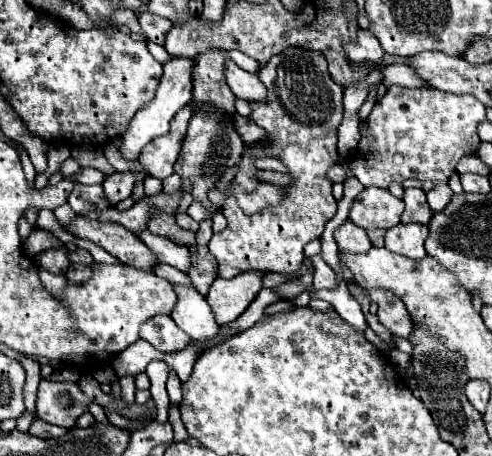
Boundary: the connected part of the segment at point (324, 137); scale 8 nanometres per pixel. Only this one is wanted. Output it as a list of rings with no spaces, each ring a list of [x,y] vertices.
[[[290,47],[274,55],[274,61],[260,65],[256,75],[266,85],[268,95],[264,101],[248,101],[252,109],[248,119],[266,131],[266,139],[244,145],[244,155],[238,163],[232,185],[250,187],[250,181],[260,181],[254,155],[278,157],[288,167],[290,183],[284,187],[286,193],[278,205],[268,205],[254,215],[246,215],[234,193],[228,191],[222,207],[228,227],[210,239],[208,249],[218,261],[217,274],[221,278],[232,279],[246,271],[272,271],[292,273],[286,281],[290,283],[300,279],[304,245],[320,237],[326,221],[336,213],[332,181],[326,173],[334,163],[338,163],[336,131],[342,121],[344,89],[332,79],[326,57],[302,47]]]

